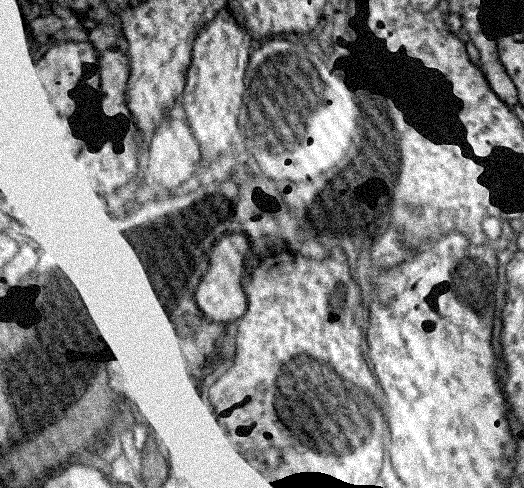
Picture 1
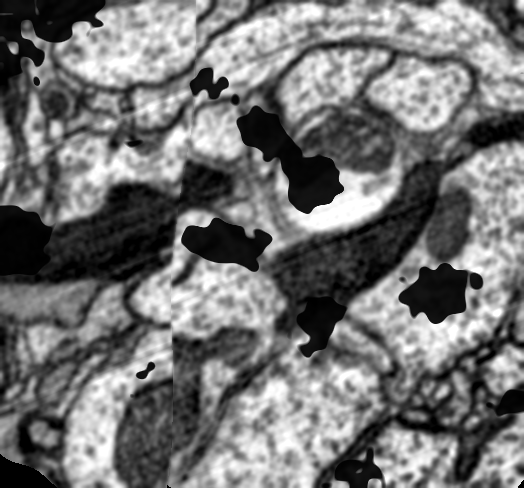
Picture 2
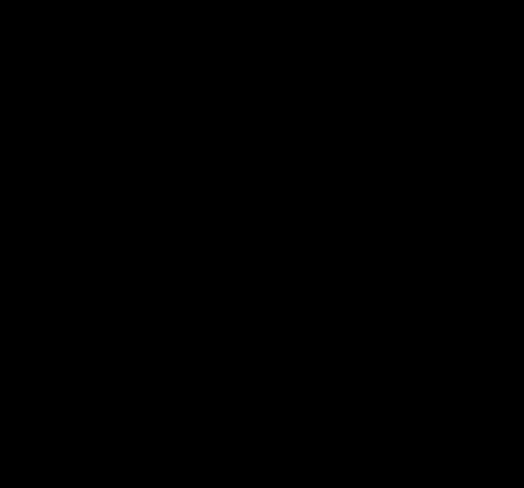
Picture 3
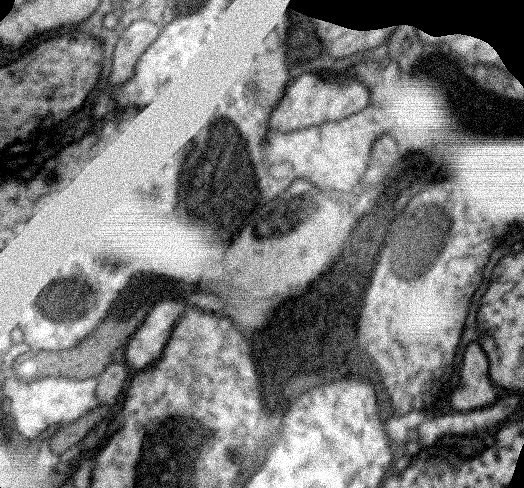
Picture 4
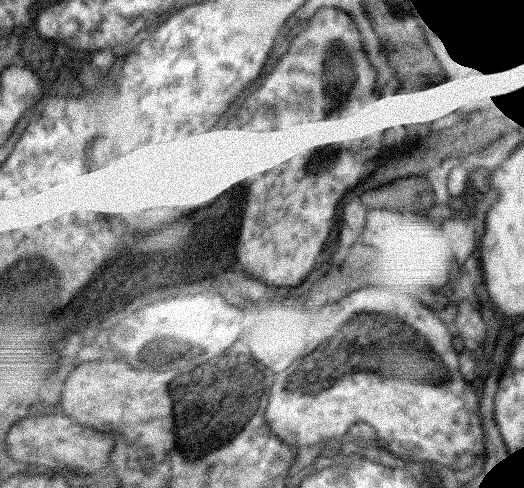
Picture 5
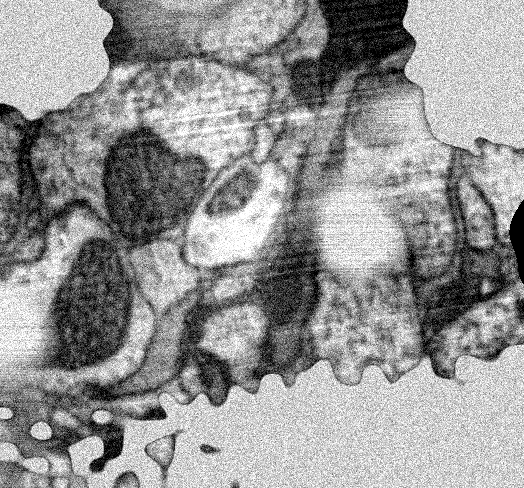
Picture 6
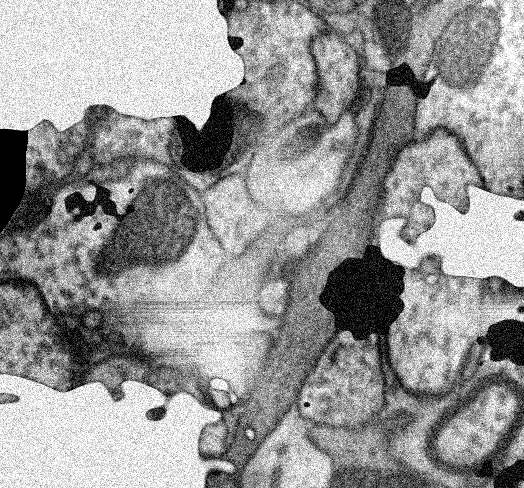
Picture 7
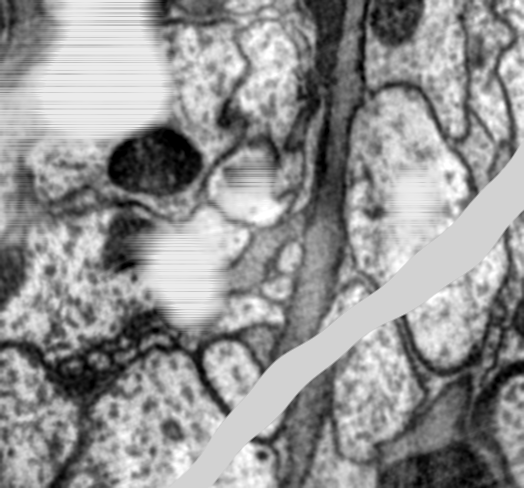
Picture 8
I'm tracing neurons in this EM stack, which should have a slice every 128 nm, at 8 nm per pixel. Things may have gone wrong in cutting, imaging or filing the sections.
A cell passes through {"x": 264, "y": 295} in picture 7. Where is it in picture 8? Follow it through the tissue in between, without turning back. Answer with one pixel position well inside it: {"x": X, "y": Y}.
{"x": 280, "y": 290}

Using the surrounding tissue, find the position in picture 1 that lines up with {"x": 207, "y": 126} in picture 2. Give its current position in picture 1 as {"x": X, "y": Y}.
{"x": 170, "y": 170}

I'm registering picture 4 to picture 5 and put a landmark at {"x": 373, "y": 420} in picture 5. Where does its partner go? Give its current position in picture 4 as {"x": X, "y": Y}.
{"x": 24, "y": 186}

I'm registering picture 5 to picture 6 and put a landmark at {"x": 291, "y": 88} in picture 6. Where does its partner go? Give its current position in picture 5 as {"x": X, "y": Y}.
{"x": 63, "y": 373}

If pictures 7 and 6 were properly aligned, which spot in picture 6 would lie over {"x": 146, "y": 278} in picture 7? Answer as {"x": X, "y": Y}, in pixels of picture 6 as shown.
{"x": 83, "y": 354}

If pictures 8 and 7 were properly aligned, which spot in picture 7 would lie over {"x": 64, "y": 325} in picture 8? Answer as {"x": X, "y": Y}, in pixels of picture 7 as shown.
{"x": 68, "y": 277}

